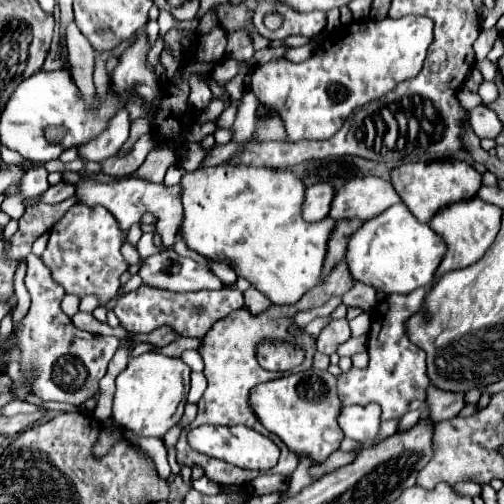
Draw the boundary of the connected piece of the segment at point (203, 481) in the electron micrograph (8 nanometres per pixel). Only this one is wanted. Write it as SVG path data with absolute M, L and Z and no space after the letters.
M206 476L201 477L193 482L193 488L205 495L217 495L220 492L220 486Z

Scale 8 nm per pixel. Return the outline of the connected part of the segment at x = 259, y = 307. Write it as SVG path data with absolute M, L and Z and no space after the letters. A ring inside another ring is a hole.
M251 287L247 293L243 293L243 297L245 297L245 309L251 311L253 315L263 313L271 305L255 287Z

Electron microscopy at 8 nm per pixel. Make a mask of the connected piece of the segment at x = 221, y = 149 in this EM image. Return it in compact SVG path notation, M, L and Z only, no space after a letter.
M227 143L227 145L215 145L215 147L211 147L211 151L205 157L205 161L201 163L201 167L211 167L211 165L227 163L231 159L231 153L239 151L243 145L245 143Z

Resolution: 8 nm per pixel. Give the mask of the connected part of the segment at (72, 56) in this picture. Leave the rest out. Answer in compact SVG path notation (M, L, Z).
M71 21L65 29L67 49L69 49L69 61L71 61L71 73L79 91L87 106L95 100L96 89L93 83L93 61L95 51L91 43L81 35L75 21Z

